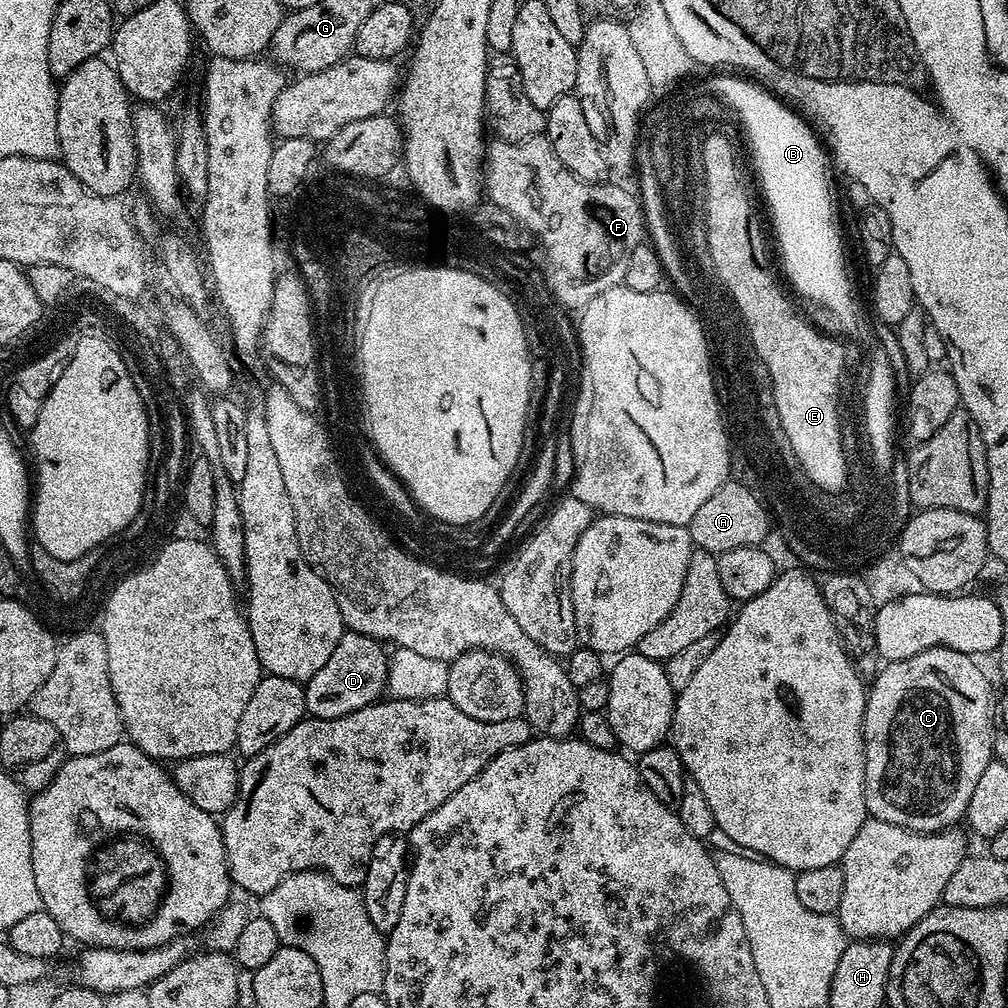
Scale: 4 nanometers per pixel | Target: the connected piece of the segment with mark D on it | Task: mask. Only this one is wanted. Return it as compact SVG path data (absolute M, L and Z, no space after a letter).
M351 630L345 631L343 638L334 646L334 654L326 661L326 666L314 674L304 684L304 710L309 717L318 720L329 720L330 718L342 718L354 710L362 710L366 706L375 704L381 699L386 688L388 678L388 657L389 653L384 652L385 645L379 640L370 638L366 634L358 634Z

